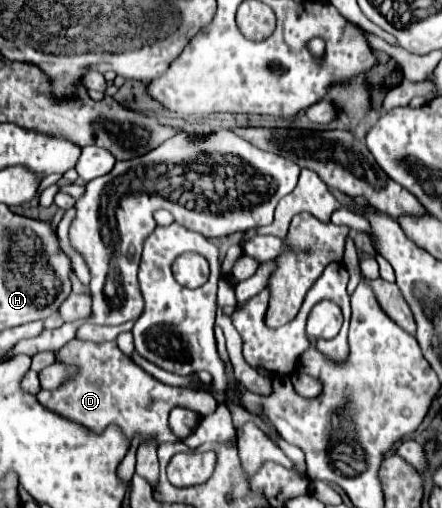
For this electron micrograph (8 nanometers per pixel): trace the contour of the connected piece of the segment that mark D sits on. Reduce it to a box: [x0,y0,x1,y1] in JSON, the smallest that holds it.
[36,339,218,443]

